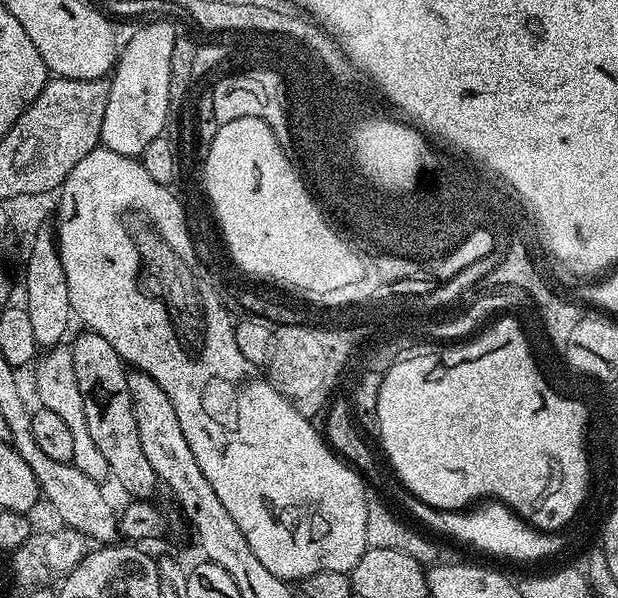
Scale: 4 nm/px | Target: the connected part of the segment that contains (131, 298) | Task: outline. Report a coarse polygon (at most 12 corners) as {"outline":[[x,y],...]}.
{"outline":[[97,146],[59,187],[75,319],[154,378],[285,582],[370,493],[232,344],[184,217]]}

